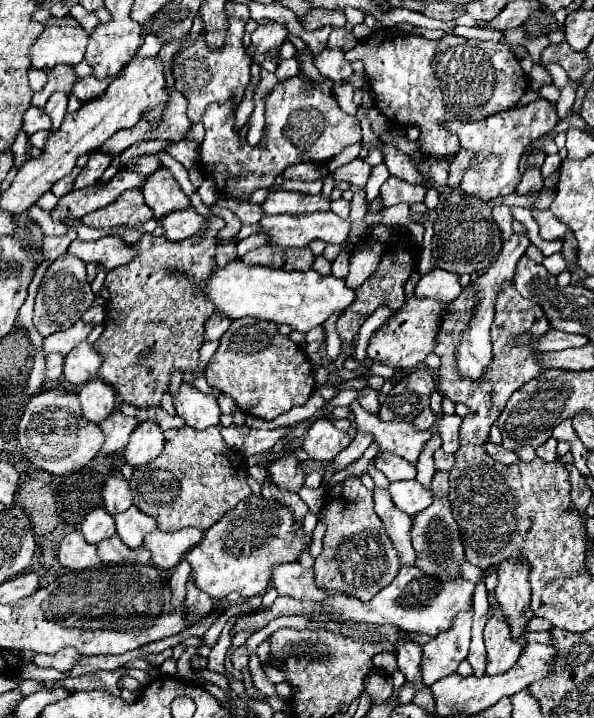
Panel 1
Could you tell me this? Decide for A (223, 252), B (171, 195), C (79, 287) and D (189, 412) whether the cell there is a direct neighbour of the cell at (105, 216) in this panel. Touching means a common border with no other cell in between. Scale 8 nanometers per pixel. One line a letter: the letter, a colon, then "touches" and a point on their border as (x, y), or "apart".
A: apart
B: touches (146, 202)
C: apart
D: apart

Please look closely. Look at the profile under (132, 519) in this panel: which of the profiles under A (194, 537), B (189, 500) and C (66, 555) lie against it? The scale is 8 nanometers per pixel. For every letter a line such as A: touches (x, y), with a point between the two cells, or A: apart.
A: touches (146, 533)
B: touches (146, 513)
C: apart

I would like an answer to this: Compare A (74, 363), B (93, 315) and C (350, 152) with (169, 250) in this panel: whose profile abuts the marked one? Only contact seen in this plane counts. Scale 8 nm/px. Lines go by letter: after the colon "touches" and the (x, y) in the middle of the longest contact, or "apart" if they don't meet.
A: touches (102, 358)
B: touches (104, 315)
C: apart

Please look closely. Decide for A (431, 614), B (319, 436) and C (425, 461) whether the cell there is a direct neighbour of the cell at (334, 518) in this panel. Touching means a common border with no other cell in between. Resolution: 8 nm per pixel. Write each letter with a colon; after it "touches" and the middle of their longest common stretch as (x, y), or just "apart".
A: touches (372, 597)
B: apart
C: apart

